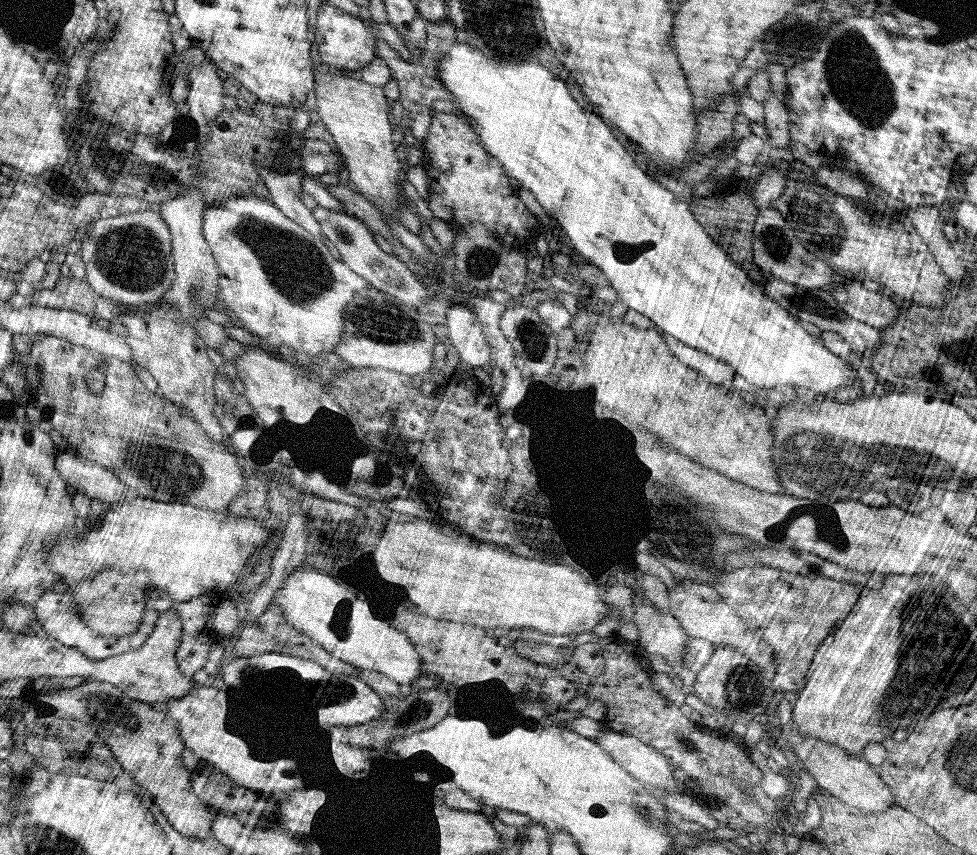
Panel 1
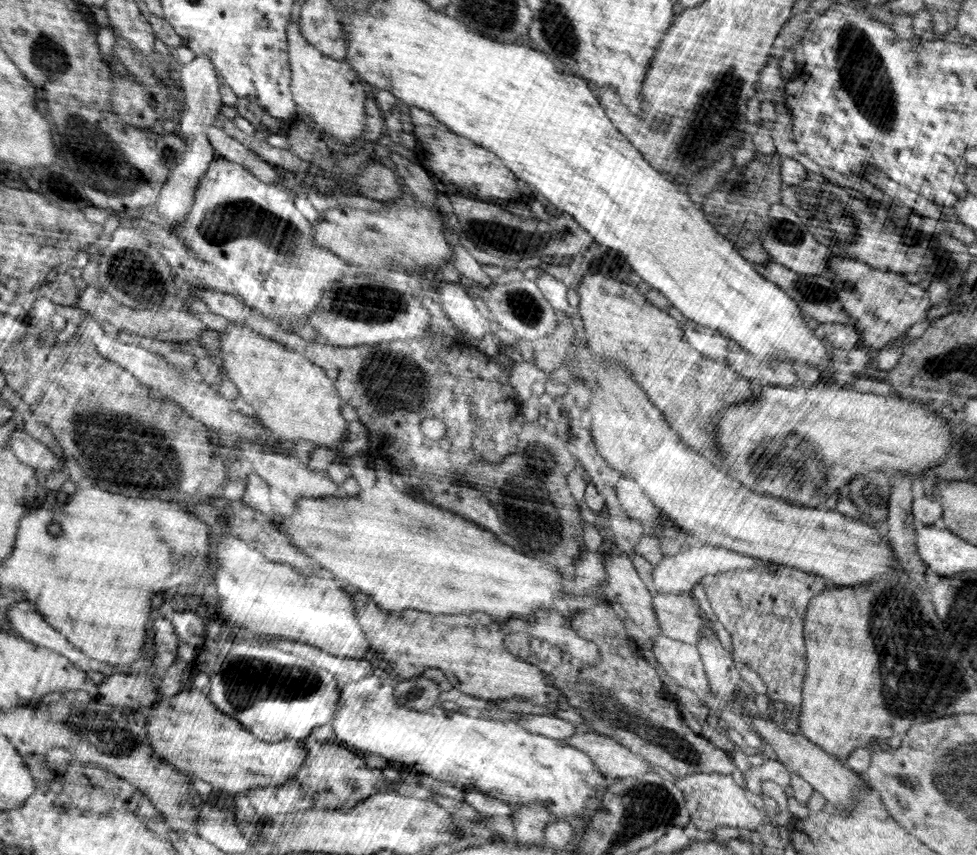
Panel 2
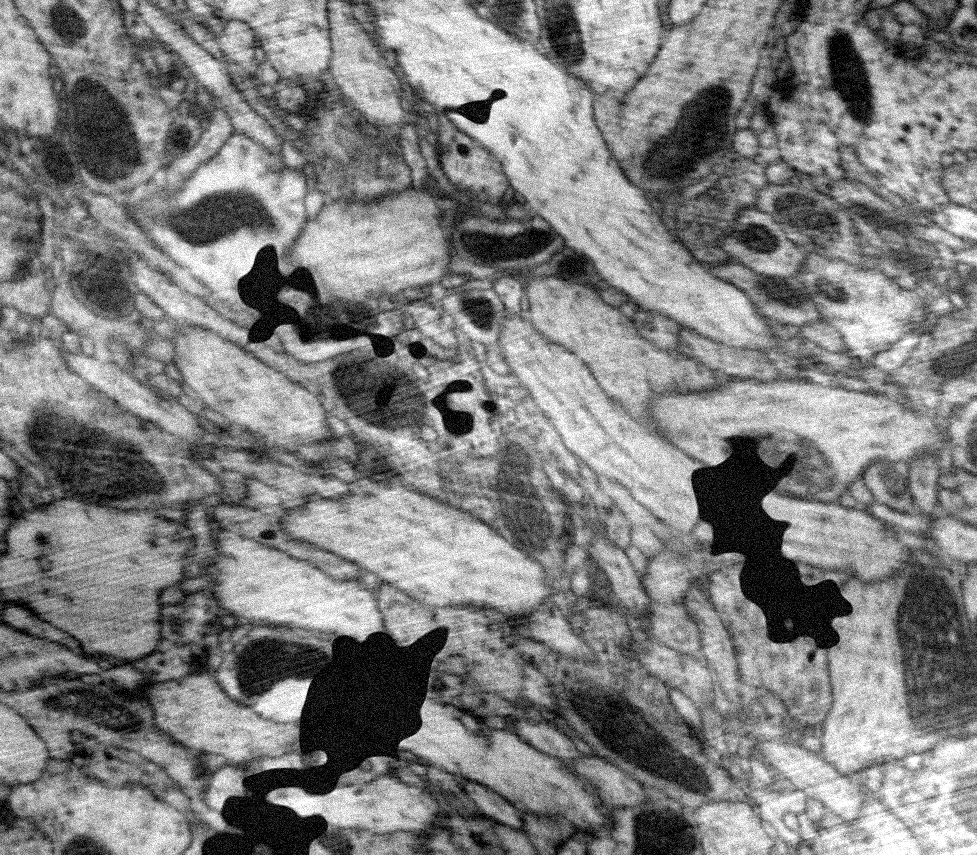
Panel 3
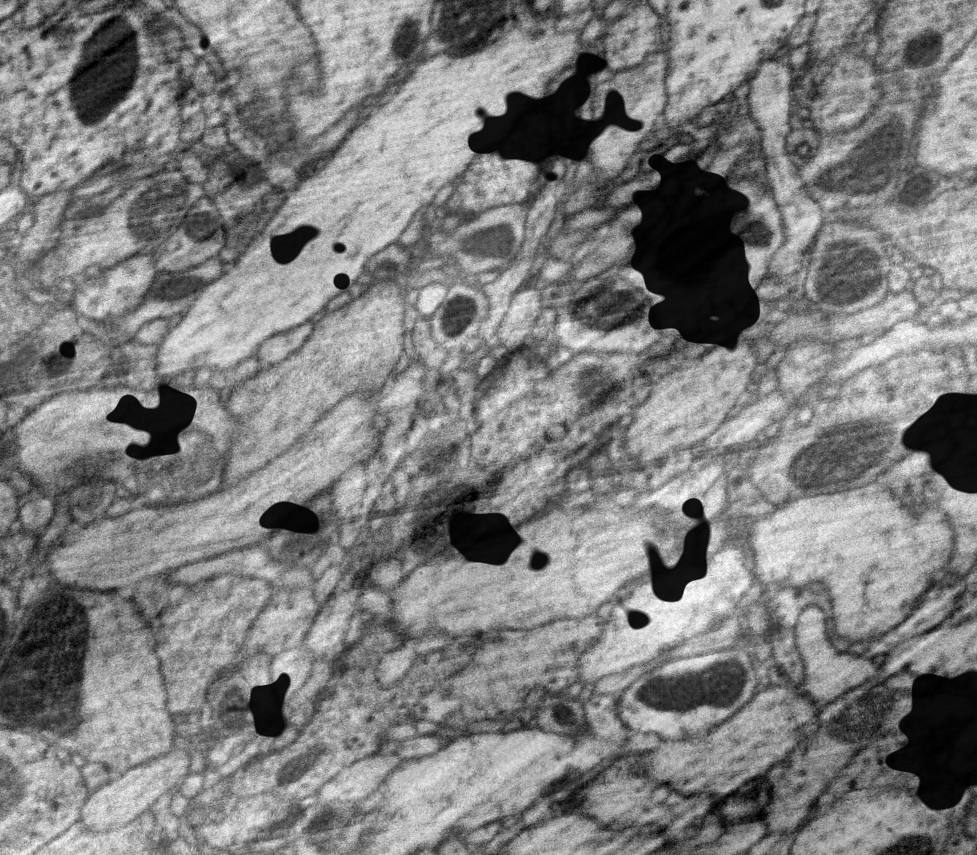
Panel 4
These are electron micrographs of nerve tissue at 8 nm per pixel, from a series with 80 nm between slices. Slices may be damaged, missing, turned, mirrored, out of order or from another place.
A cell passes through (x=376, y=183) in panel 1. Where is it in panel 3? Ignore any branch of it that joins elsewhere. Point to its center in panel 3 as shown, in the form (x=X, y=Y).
(x=358, y=65)

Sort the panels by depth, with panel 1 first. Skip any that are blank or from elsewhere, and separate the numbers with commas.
1, 4, 2, 3

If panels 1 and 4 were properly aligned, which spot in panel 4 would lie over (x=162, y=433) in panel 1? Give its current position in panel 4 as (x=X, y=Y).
(x=827, y=430)

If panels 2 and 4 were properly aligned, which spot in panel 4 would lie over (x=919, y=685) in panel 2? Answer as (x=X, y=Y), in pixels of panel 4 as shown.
(x=38, y=692)

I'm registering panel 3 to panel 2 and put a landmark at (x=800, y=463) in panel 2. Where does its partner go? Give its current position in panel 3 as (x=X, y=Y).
(x=807, y=458)

